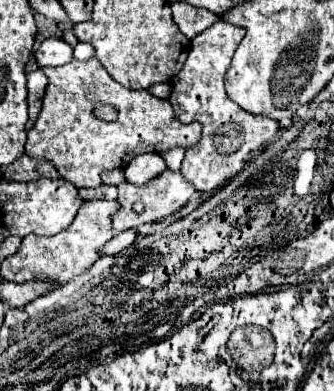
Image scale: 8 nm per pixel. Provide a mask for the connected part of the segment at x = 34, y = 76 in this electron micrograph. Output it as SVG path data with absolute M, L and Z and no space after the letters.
M30 71L28 73L28 105L30 105L30 121L28 127L32 127L32 121L36 119L36 113L40 111L40 97L44 95L48 79L44 79L44 73Z

